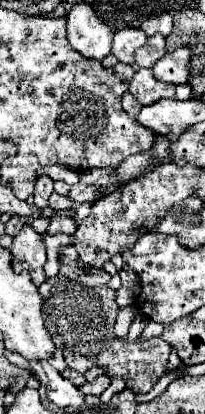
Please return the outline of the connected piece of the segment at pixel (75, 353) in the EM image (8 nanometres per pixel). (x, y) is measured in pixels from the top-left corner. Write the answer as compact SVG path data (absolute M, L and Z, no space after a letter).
M65 253L65 265L59 269L59 273L39 287L43 297L45 329L51 333L55 347L61 349L71 369L85 373L89 367L97 365L105 369L105 375L111 379L121 377L127 387L135 389L137 393L149 393L159 377L163 377L167 371L167 357L171 347L161 337L129 341L119 339L113 333L119 305L115 301L117 291L109 287L109 279L111 275L103 269L81 271L77 265L77 255Z

